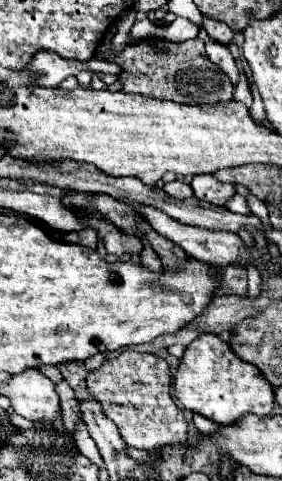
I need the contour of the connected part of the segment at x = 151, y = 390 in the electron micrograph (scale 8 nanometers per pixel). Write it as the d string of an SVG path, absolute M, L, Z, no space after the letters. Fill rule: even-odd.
M123 350L117 358L105 360L101 368L87 376L89 392L103 404L105 416L115 422L127 446L139 450L157 450L167 444L187 442L187 422L169 394L169 384L171 374L167 362L135 350Z

